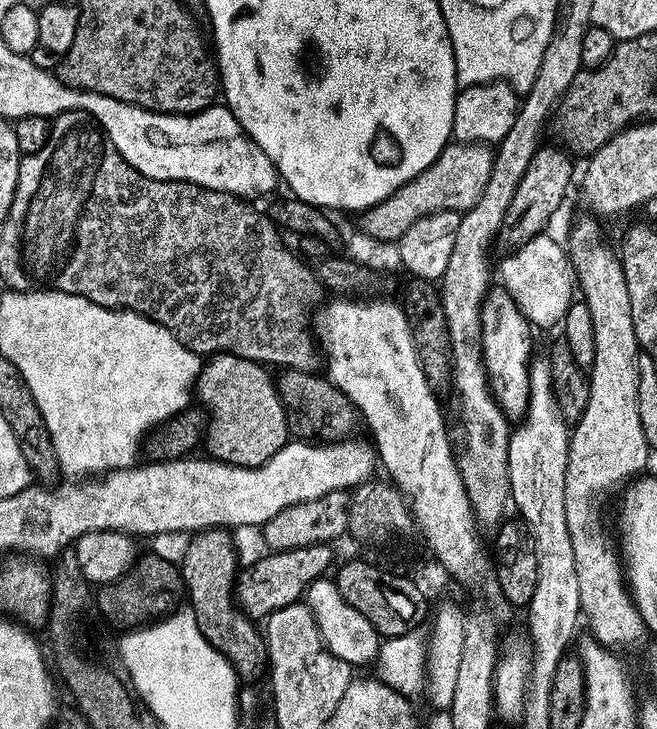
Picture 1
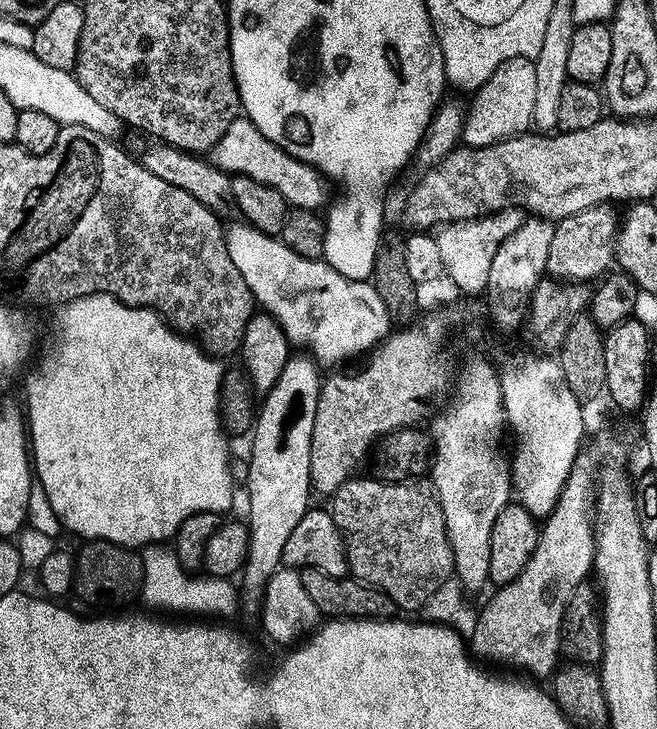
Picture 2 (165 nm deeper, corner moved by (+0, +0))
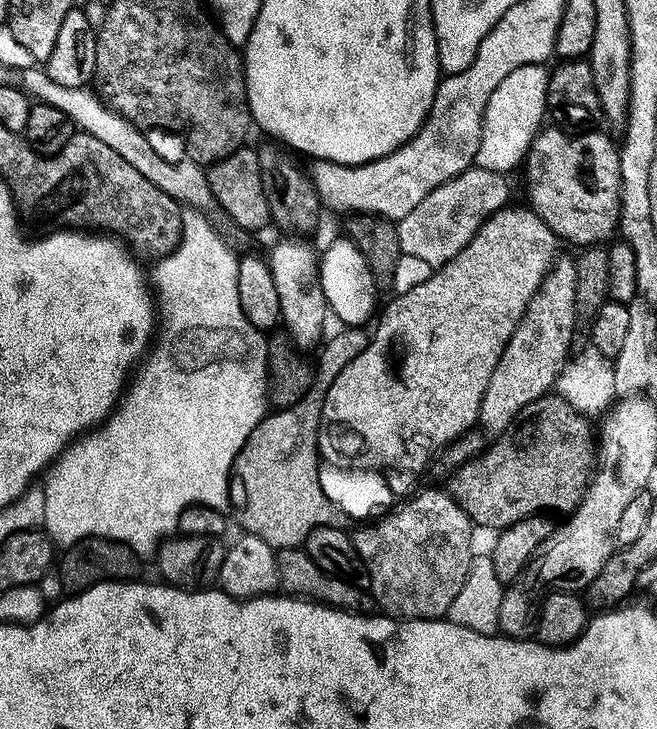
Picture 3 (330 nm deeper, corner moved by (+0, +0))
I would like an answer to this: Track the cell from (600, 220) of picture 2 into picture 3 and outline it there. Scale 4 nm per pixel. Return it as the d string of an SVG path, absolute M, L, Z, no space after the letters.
M560 258L546 274L542 286L538 286L534 298L530 298L526 314L518 322L506 350L502 350L502 358L498 358L494 374L490 374L490 386L486 386L478 421L485 433L506 431L526 405L553 391L573 351L572 335L576 332L576 320L576 261Z

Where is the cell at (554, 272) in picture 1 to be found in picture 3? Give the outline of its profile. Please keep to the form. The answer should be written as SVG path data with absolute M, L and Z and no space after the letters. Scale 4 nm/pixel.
M473 165L462 174L448 179L437 190L432 190L397 223L401 253L421 258L433 270L445 265L470 242L470 238L489 216L507 205L509 200L506 180L503 173Z

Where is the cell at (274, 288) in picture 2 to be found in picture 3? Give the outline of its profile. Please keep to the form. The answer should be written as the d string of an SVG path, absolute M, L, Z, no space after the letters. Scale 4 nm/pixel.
M40 66L25 68L19 73L19 76L19 87L33 101L57 107L62 114L69 116L79 131L89 132L94 138L98 138L98 142L106 142L106 146L110 146L110 150L122 154L122 158L126 158L126 162L130 162L130 166L134 166L134 170L138 170L147 180L154 182L154 186L158 186L166 194L170 194L173 200L183 202L185 205L188 203L188 206L196 210L208 210L208 207L213 207L214 201L208 185L208 173L201 165L195 164L193 160L187 158L179 158L180 160L174 161L173 164L168 160L163 160L156 153L155 146L148 144L147 138L144 137L147 136L145 129L131 124L125 116L118 115L114 109L108 107L100 99L91 87L58 86L58 82L50 79L47 71Z

